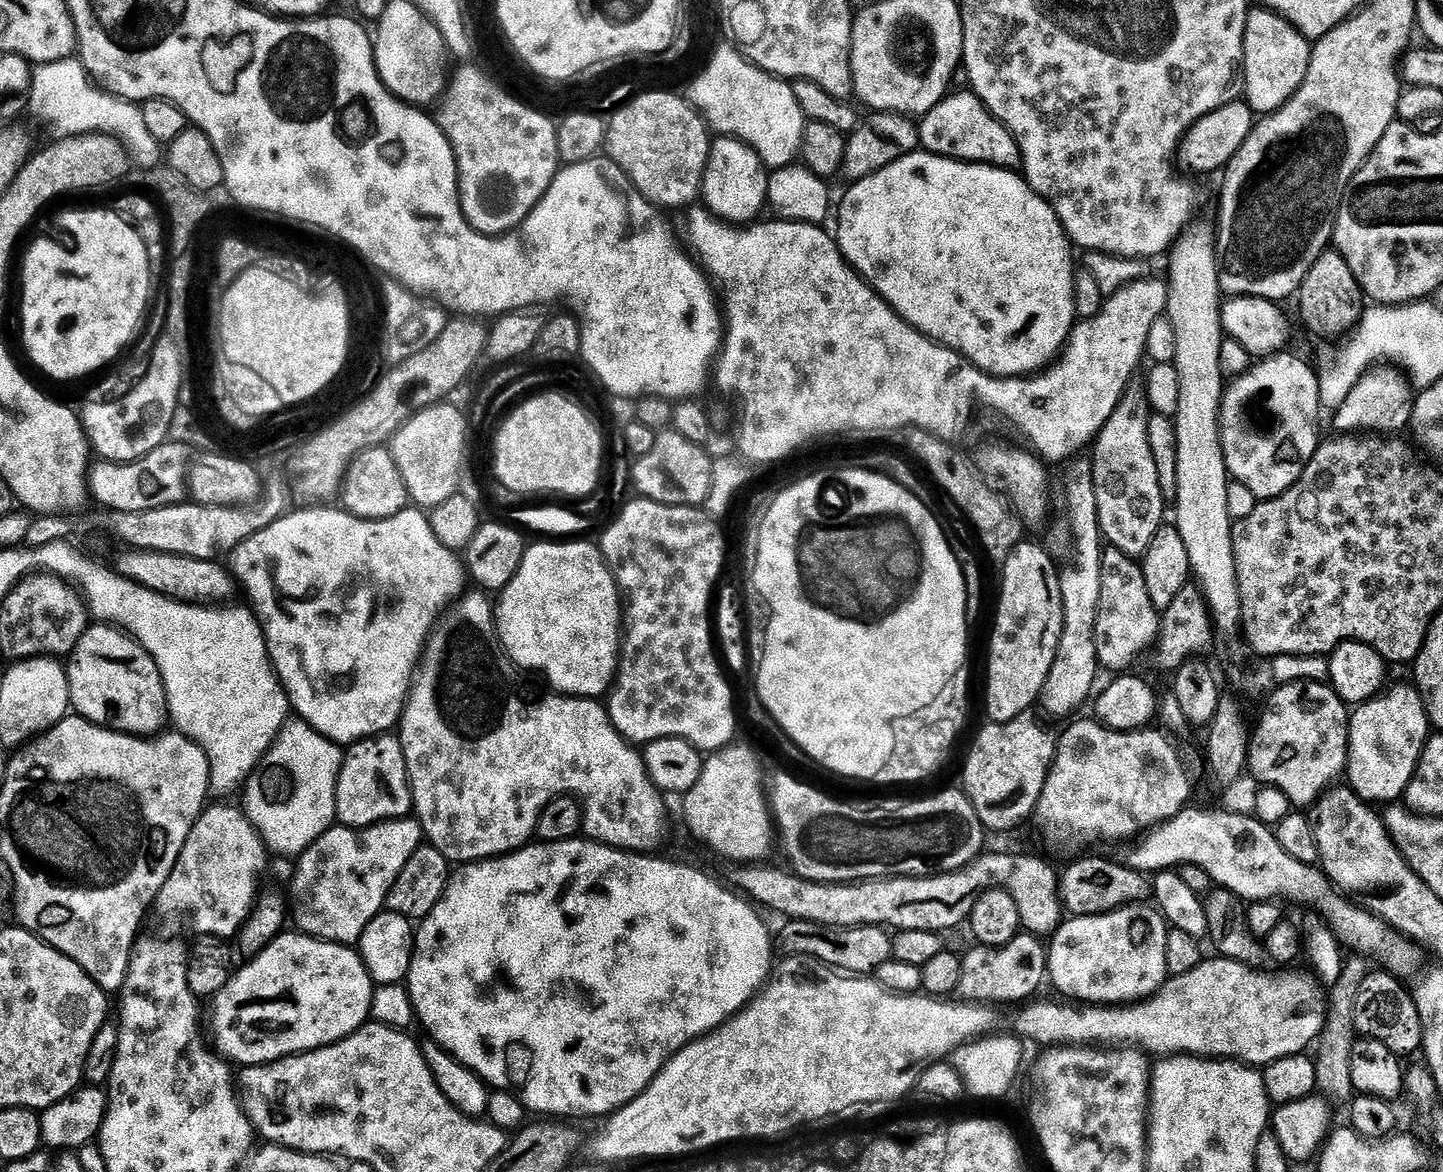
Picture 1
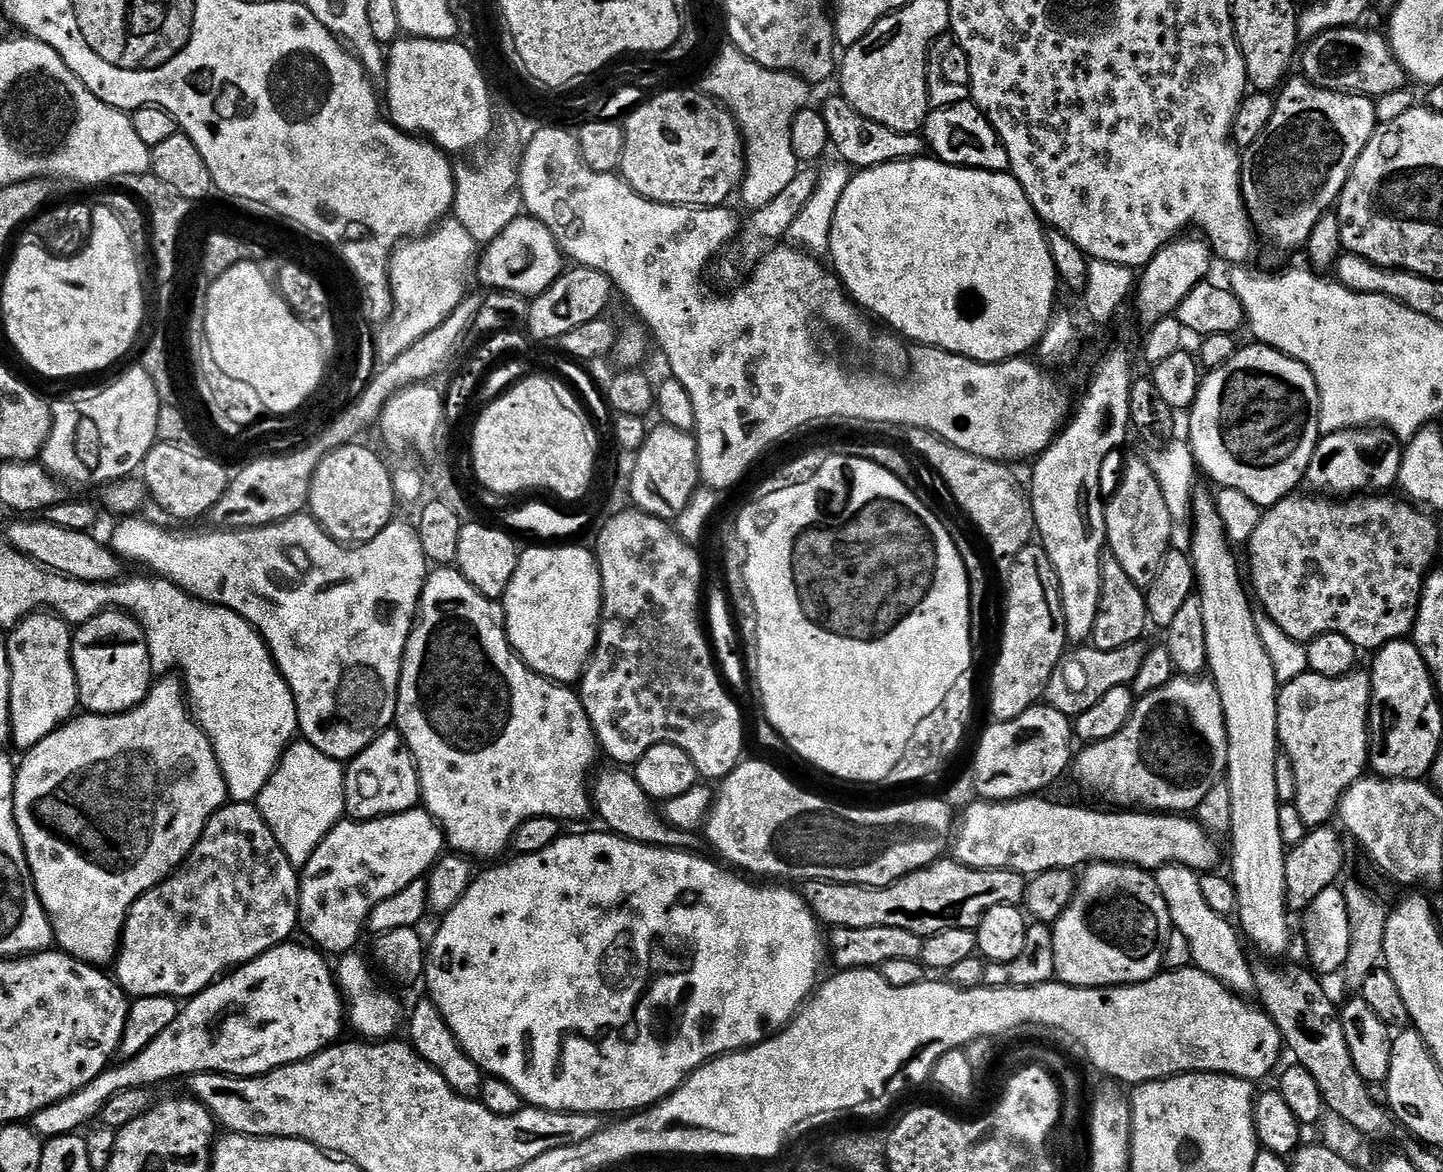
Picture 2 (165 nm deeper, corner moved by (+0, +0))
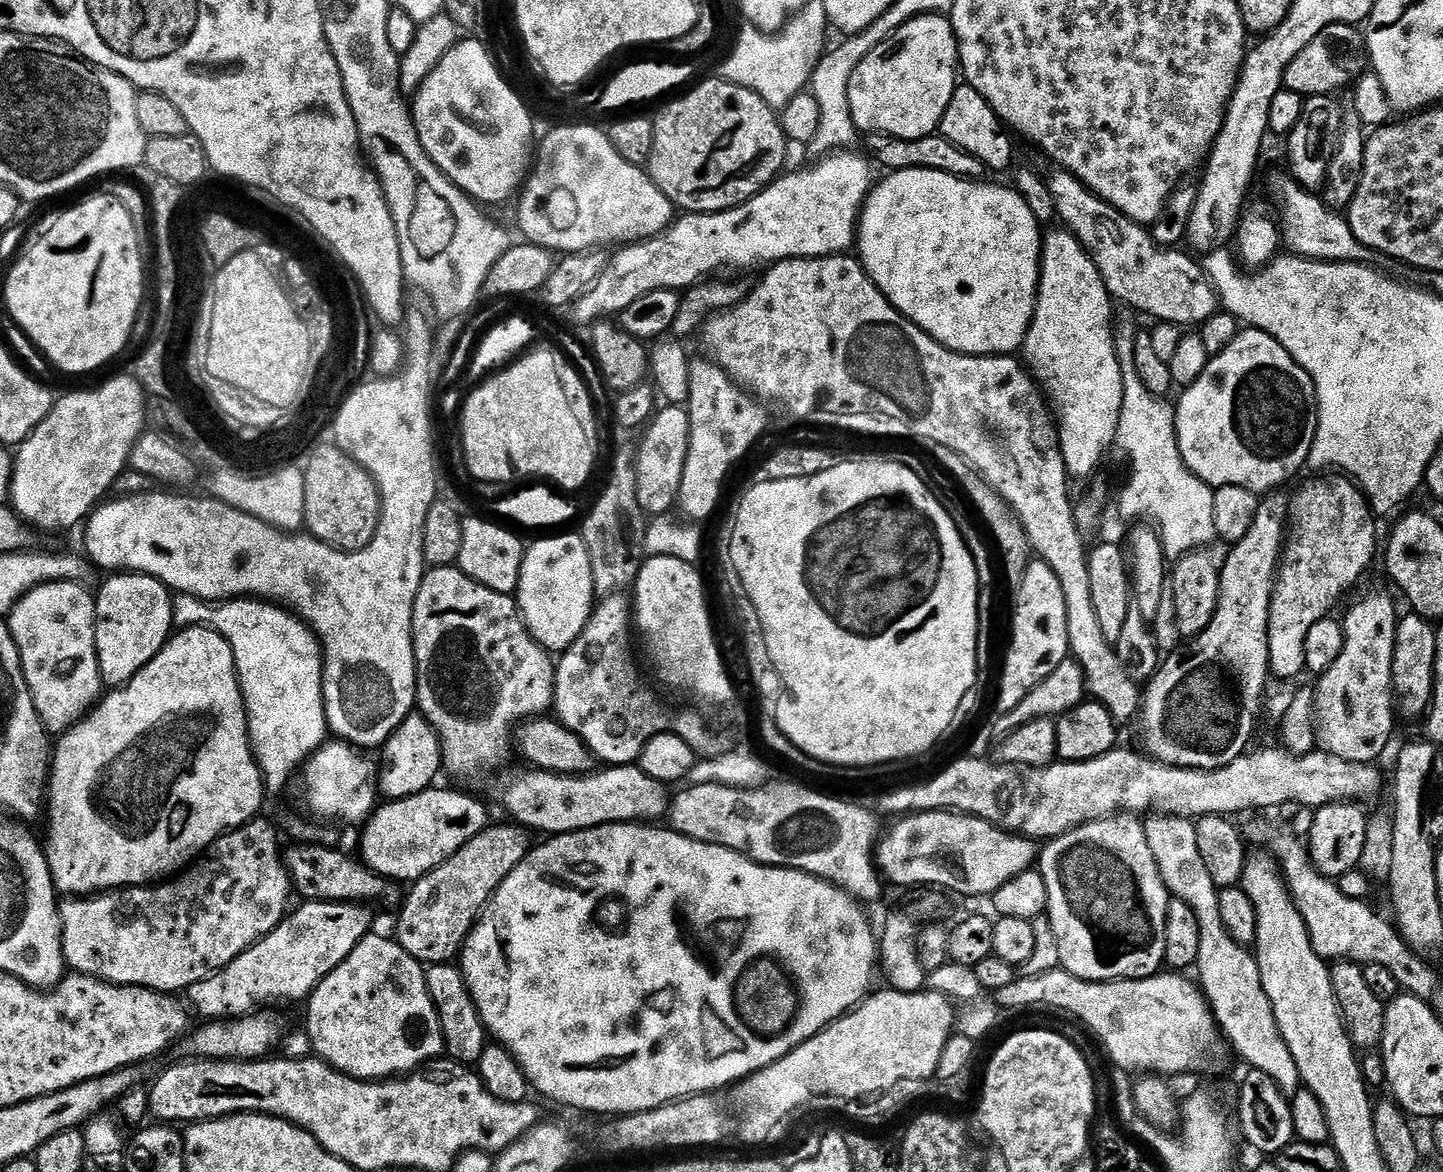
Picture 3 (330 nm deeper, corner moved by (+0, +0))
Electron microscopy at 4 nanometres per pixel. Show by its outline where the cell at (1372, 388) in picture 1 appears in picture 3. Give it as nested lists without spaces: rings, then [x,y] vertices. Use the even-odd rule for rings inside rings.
[[[1328,474],[1325,480],[1316,480],[1313,484],[1308,484],[1300,492],[1300,502],[1295,503],[1294,512],[1296,516],[1296,533],[1291,533],[1290,543],[1285,547],[1282,553],[1282,559],[1278,569],[1278,579],[1276,588],[1272,591],[1272,601],[1270,602],[1270,618],[1268,619],[1268,666],[1273,677],[1276,676],[1280,680],[1292,680],[1299,672],[1305,671],[1304,663],[1306,662],[1306,634],[1310,634],[1310,626],[1314,626],[1314,622],[1325,619],[1329,615],[1328,612],[1340,599],[1343,598],[1344,592],[1348,592],[1360,580],[1360,575],[1367,570],[1372,564],[1372,559],[1377,559],[1378,544],[1376,548],[1376,520],[1377,517],[1370,511],[1369,501],[1363,491],[1347,475],[1344,474]]]

